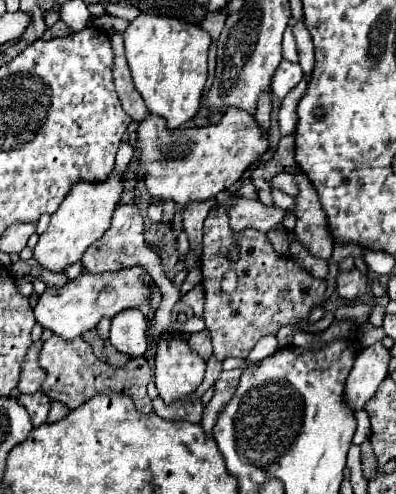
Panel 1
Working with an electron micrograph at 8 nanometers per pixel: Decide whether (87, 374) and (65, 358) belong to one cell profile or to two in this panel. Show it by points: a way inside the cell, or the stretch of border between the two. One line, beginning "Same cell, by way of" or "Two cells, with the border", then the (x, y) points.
Same cell, by way of (78, 362)

